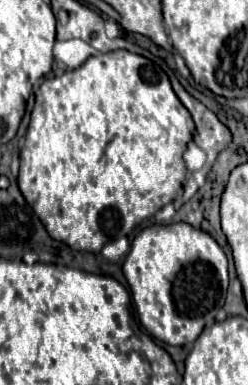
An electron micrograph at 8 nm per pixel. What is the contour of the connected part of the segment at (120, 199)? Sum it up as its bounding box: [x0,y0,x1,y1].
[17,49,193,253]

